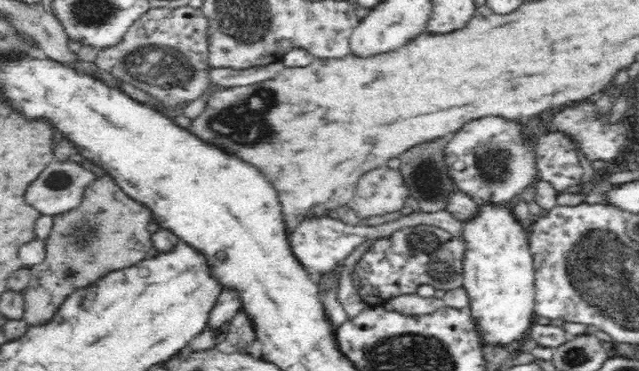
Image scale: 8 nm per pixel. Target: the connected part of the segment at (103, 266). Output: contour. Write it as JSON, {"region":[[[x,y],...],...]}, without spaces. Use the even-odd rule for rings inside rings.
{"region":[[[111,174],[97,178],[86,189],[79,207],[53,219],[54,226],[45,239],[45,261],[28,267],[30,284],[22,291],[25,299],[23,320],[31,327],[49,325],[68,297],[79,288],[85,289],[111,272],[132,268],[141,261],[157,257],[158,249],[153,243],[153,210],[125,193]]]}

